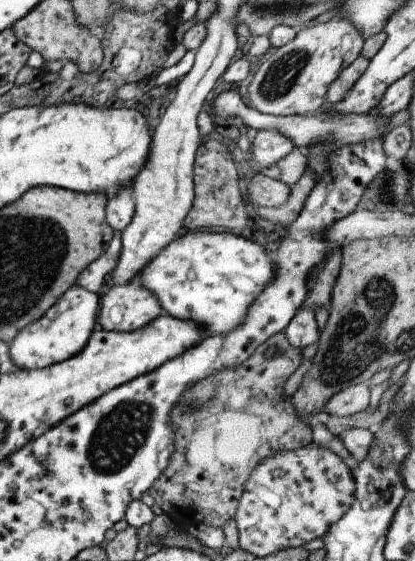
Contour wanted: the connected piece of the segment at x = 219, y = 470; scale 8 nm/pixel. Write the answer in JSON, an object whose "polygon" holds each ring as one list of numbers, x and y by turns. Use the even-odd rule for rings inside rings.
{"polygon":[[284,332,276,333,269,337,266,343,261,344,255,349,251,357,243,361,241,365,237,365,237,367,233,367,233,369,223,369,223,371,218,371,215,375,209,375,209,377,201,379,201,381,195,381,195,383,191,385,191,389,187,389,181,396,181,399,177,401,177,405,175,405,171,413,171,419,169,419,169,423,171,423,171,427,173,427,175,432,175,451,173,451,173,455,171,455,167,467,163,469,163,473,161,473,159,479,151,485,147,494,149,502,156,502,157,505,161,507,162,513,166,513,170,518,174,518,174,525,177,528,188,530,189,526,194,527,195,525,211,525,213,527,222,528,229,519,235,517,239,499,243,493,243,485,245,485,245,482,251,476,257,463,261,463,261,461,267,459,269,455,281,453,281,445,285,445,285,443,291,439,291,435,295,435,295,447,297,447,297,449,303,447,303,445,313,443,311,436,312,429,307,420,299,419,299,415,297,415,297,411,295,411,295,405,293,405,292,397,286,396,284,390,285,381,287,381,287,379,291,377,291,374,295,373,301,366,301,363,305,361,301,351,301,349,293,347,293,345,289,343,289,339,287,339,287,335,285,335],[269,347,279,347,279,353,275,355,274,359,267,359,267,357,265,357,265,351,267,351]]}

